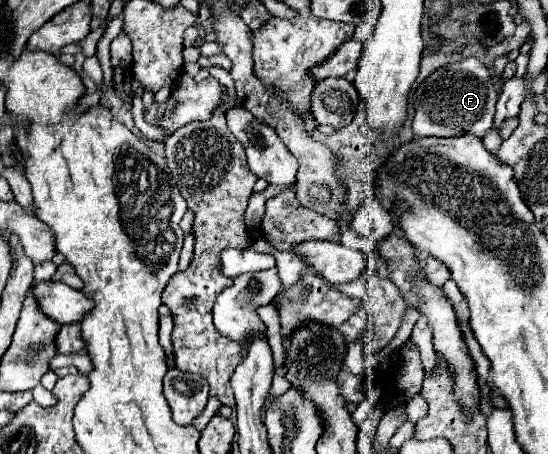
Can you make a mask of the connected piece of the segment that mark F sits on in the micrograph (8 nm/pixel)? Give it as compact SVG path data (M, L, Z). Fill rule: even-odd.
M475 56L463 58L449 66L435 70L429 78L417 86L413 96L415 118L413 118L413 134L423 136L439 136L453 138L463 134L473 134L483 138L493 128L493 114L499 92L493 84L491 70Z

